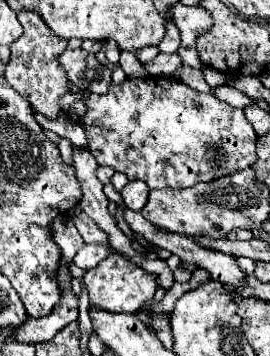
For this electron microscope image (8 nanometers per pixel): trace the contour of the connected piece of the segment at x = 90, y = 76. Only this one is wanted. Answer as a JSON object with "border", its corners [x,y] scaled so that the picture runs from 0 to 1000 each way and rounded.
{"border":[[[241,140],[211,157],[248,219],[300,253],[381,264],[411,236],[411,191],[352,169],[344,152],[315,140]]]}

